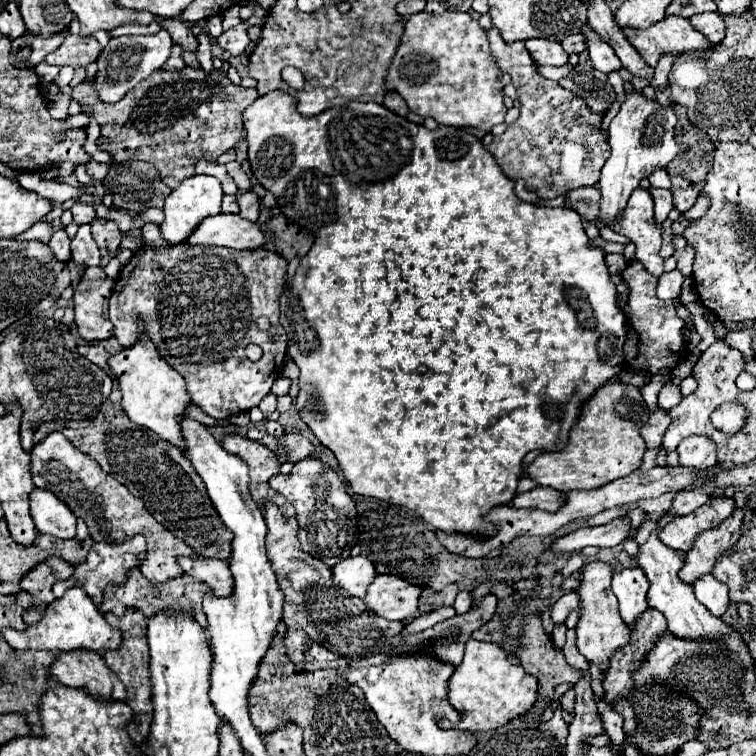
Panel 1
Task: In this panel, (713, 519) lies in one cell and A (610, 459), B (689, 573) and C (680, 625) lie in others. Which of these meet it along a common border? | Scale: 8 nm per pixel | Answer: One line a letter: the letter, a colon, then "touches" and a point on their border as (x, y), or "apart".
A: apart
B: touches (709, 529)
C: touches (666, 544)

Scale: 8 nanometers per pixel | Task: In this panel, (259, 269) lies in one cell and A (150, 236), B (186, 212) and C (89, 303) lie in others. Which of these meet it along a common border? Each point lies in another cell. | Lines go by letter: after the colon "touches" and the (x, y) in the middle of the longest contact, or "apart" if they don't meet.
A: touches (154, 247)
B: touches (176, 244)
C: touches (107, 309)

